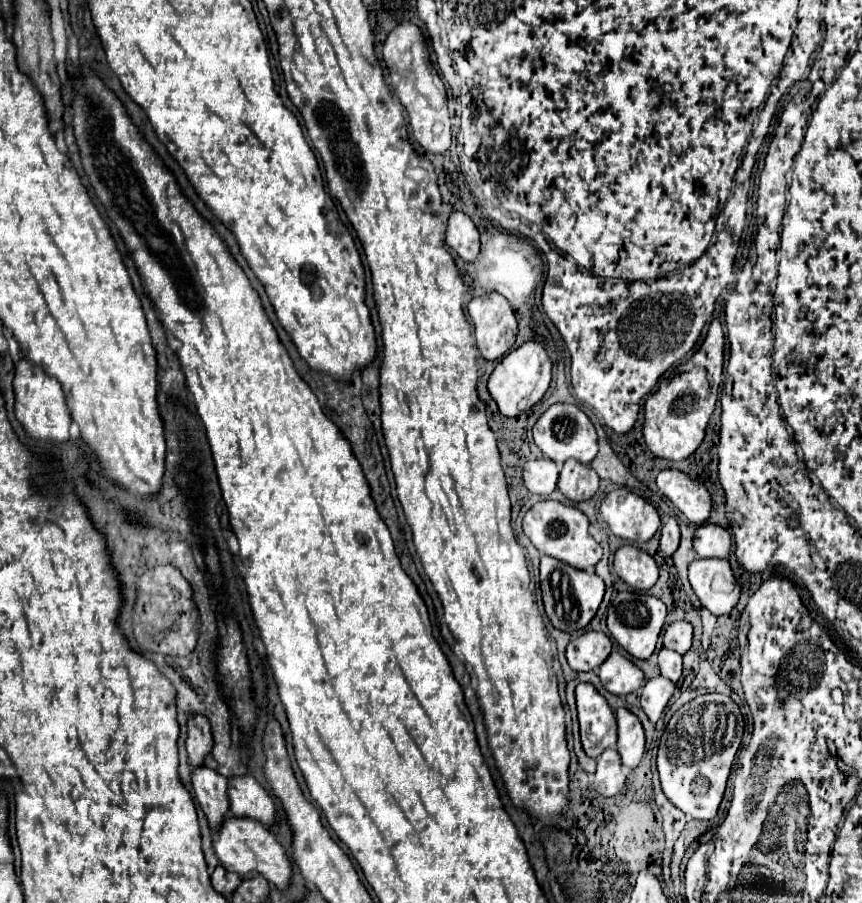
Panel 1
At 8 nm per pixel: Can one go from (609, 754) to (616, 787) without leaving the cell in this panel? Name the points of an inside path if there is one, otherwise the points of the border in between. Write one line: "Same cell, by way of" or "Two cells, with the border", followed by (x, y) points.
Same cell, by way of (611, 770)

